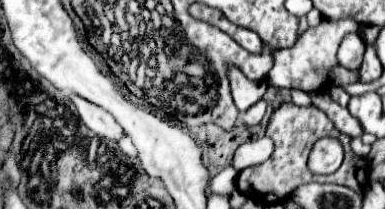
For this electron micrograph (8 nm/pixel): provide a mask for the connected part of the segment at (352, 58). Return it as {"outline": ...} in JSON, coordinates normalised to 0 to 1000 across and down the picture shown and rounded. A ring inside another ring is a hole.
{"outline":[[[930,153],[919,163],[899,163],[888,211],[883,211],[883,239],[878,239],[878,287],[894,325],[909,325],[909,335],[925,335],[935,316],[935,287],[940,287],[940,258],[945,258],[945,191],[935,182]]]}

